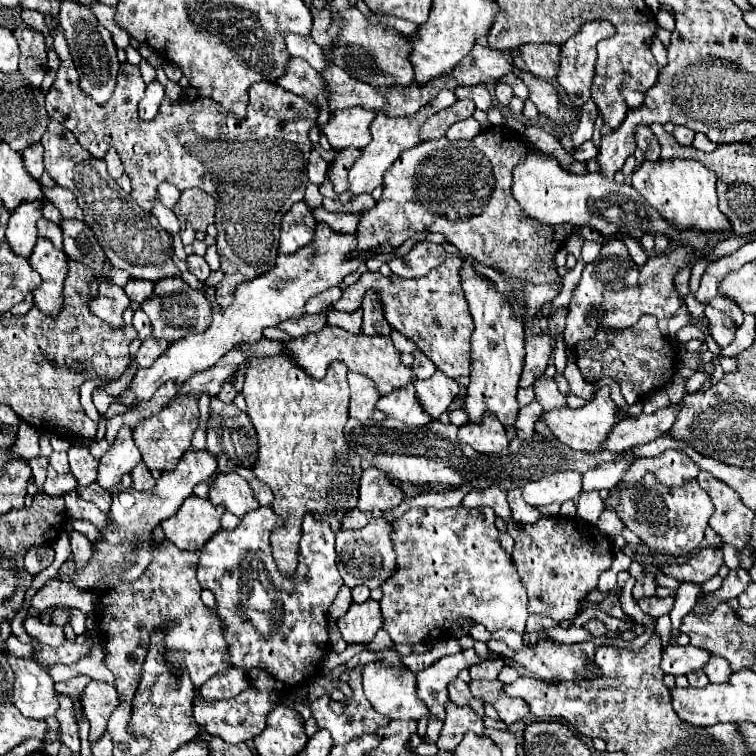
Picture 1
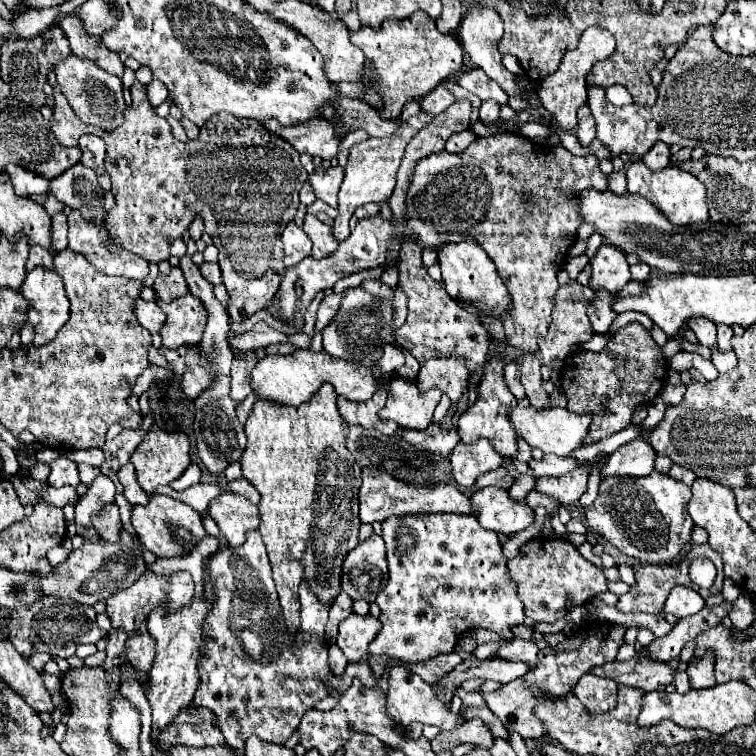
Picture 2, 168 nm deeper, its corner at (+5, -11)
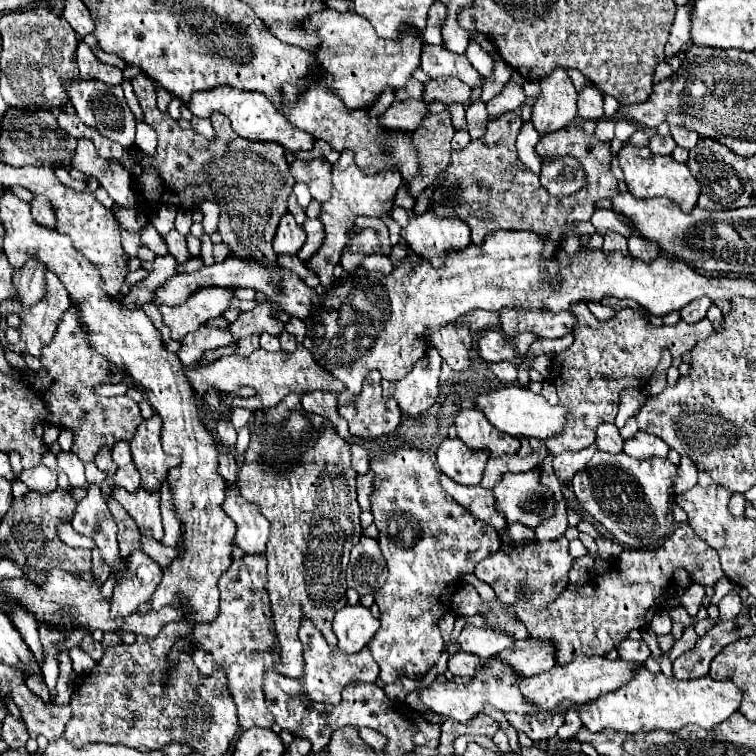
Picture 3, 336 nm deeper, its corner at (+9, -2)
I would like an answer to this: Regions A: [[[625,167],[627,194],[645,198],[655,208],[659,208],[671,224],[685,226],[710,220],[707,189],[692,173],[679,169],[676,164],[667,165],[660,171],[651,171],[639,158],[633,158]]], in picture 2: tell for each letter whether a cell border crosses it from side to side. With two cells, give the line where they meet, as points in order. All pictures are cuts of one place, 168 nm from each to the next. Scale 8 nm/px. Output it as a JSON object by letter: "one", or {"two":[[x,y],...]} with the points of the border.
{"A":"one"}

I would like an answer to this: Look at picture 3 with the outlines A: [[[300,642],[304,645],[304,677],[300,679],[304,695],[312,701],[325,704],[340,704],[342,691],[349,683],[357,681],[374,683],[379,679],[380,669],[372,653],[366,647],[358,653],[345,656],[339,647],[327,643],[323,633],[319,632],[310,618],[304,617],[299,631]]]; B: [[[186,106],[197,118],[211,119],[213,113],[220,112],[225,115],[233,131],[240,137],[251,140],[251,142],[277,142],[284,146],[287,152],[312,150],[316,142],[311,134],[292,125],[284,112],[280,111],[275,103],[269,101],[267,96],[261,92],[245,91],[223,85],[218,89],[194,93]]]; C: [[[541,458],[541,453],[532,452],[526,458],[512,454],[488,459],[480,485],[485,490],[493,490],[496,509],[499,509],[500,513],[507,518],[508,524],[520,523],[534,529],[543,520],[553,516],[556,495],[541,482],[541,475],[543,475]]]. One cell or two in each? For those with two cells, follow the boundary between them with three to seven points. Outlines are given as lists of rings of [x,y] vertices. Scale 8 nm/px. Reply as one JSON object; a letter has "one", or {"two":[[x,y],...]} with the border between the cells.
{"A":"one","B":"one","C":{"two":[[539,463],[537,462],[526,471],[508,472],[492,489]]}}

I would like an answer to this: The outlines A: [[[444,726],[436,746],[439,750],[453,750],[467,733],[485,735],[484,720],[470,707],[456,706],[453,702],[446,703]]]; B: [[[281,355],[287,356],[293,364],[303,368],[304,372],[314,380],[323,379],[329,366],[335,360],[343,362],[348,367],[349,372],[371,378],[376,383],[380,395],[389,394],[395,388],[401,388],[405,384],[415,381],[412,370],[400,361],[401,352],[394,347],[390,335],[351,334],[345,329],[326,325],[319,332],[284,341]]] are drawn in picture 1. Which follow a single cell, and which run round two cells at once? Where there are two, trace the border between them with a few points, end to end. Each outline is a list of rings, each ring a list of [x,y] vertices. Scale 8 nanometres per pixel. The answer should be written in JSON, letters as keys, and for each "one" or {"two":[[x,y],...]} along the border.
{"A":"one","B":"one"}

